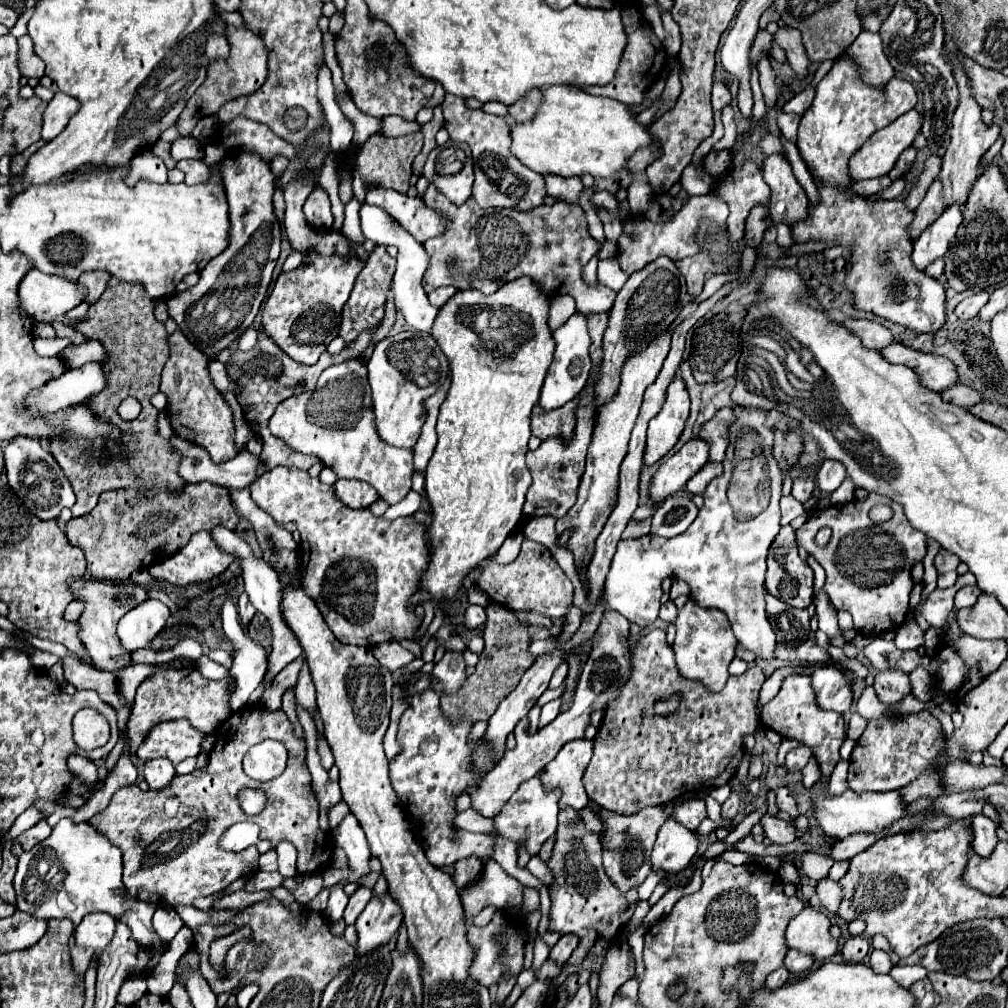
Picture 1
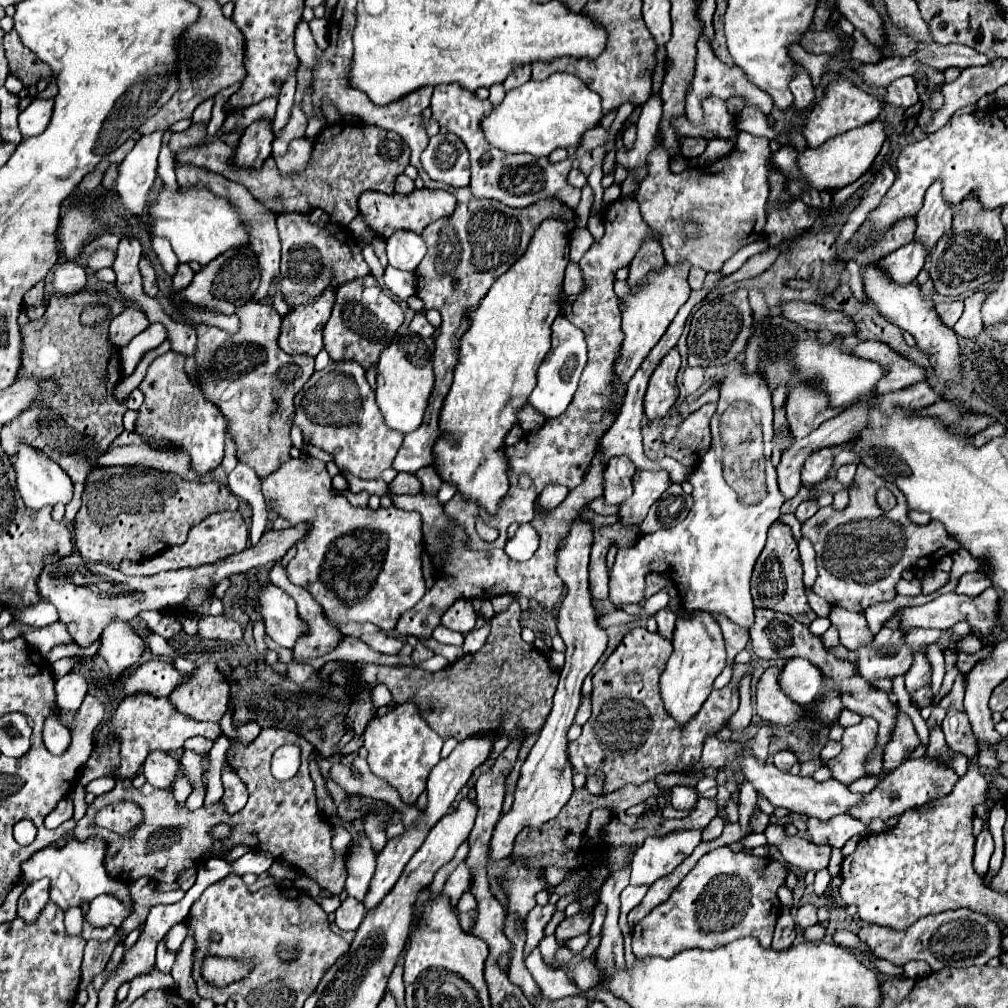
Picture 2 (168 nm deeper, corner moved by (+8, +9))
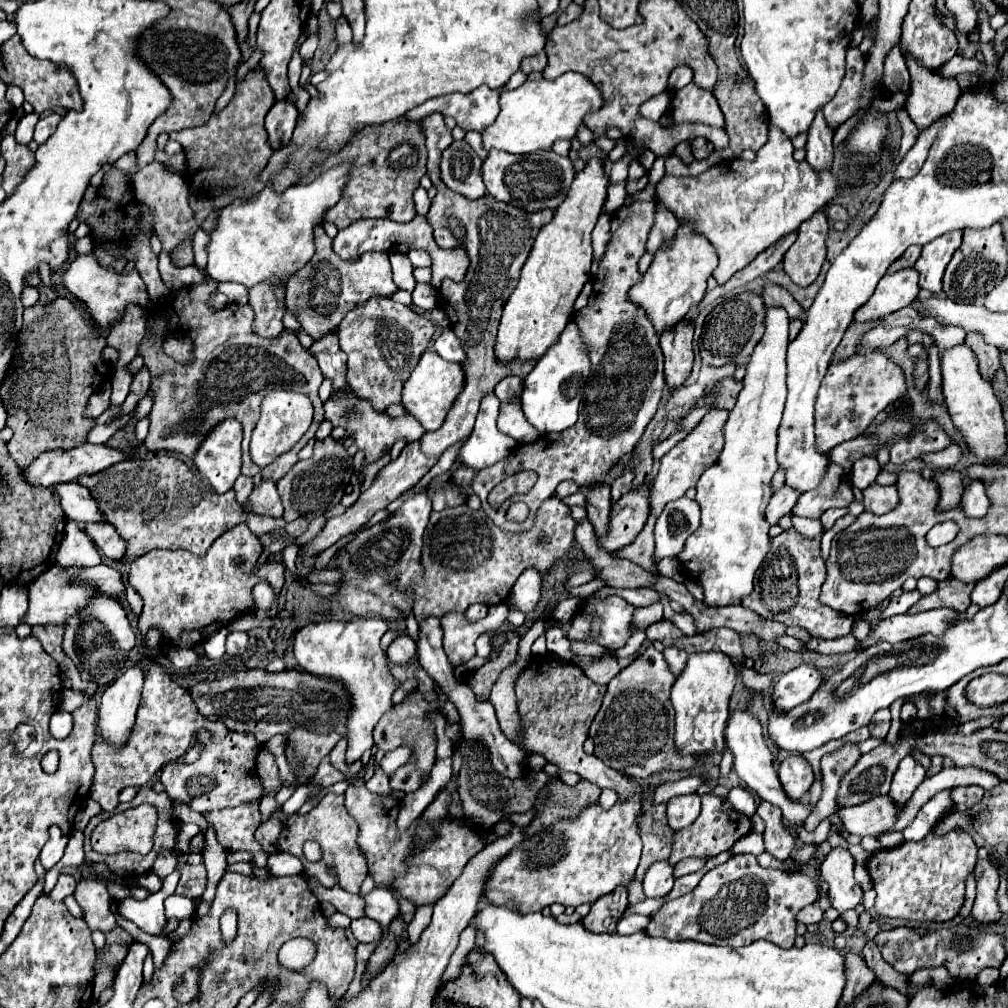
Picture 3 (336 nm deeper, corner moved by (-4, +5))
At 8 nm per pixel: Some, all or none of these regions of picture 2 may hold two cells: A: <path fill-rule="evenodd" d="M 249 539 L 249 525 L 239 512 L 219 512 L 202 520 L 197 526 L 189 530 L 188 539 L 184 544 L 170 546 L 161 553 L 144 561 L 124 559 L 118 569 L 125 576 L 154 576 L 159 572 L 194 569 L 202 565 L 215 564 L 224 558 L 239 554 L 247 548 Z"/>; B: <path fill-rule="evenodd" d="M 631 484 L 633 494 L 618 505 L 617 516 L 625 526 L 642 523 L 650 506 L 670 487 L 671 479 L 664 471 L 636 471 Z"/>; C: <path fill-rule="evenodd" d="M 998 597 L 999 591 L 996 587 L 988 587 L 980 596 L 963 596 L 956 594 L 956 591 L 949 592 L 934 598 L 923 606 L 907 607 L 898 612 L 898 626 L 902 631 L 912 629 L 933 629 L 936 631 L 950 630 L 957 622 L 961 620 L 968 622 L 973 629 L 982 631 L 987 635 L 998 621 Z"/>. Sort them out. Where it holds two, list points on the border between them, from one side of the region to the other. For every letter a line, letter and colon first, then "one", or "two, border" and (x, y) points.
A: one
B: one
C: one

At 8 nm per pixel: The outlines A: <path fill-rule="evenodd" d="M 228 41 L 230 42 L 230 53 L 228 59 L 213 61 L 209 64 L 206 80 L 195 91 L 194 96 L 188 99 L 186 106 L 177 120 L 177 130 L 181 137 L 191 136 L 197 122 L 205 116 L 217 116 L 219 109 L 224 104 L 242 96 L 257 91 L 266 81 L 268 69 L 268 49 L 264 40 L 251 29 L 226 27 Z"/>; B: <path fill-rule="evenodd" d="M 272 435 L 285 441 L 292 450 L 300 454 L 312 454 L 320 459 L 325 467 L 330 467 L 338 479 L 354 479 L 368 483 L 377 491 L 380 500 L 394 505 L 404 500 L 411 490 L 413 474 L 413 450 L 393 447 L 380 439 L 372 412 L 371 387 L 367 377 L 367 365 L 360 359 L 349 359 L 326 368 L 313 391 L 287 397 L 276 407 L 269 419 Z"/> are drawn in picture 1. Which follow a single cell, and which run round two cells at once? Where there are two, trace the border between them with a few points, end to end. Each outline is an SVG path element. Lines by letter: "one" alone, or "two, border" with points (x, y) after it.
A: one
B: one

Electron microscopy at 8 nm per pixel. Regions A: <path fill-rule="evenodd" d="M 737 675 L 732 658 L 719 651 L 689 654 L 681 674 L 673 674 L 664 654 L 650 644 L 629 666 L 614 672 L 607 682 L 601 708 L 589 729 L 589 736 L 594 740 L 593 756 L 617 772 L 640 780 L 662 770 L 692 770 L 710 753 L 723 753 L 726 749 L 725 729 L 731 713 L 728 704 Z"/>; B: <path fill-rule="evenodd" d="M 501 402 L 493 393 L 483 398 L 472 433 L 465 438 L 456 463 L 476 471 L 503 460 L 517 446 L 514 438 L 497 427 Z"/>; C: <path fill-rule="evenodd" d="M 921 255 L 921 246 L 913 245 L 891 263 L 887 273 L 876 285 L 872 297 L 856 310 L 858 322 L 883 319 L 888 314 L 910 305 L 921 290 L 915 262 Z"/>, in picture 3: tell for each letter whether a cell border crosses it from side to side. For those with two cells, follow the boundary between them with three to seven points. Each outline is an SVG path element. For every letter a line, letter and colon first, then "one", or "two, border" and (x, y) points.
A: two, border (677, 675), (669, 693), (669, 700), (674, 710), (675, 747), (684, 754), (709, 753)
B: one
C: two, border (914, 267), (904, 267), (887, 273)

